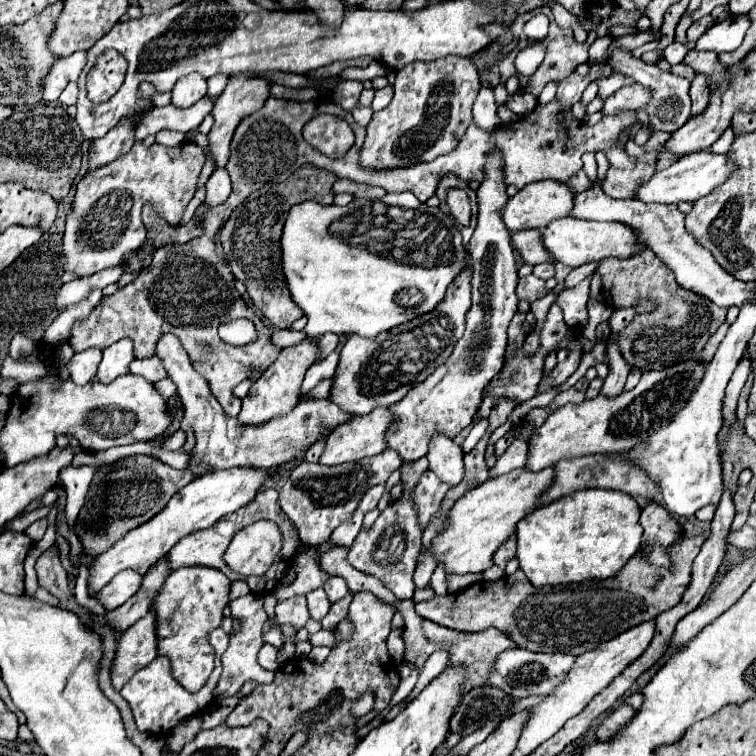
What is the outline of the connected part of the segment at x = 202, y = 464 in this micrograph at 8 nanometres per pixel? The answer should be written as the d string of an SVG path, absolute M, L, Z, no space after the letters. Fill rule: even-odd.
M162 334L156 342L156 356L164 362L168 376L178 386L178 396L184 404L182 424L194 428L196 448L190 470L196 476L202 476L208 470L226 470L226 468L280 468L284 464L296 462L310 446L324 440L336 426L348 422L352 414L342 412L330 400L300 400L298 406L286 414L272 418L264 424L240 424L236 418L230 418L222 412L222 406L212 396L208 382L198 376L192 368L192 362L182 348L180 340L174 334Z

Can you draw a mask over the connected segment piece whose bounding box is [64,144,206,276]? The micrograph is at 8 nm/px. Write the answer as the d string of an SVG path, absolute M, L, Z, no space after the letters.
M134 144L122 160L108 164L108 168L88 172L78 184L72 212L66 220L64 270L78 276L90 276L122 264L122 256L138 250L144 240L140 218L144 204L150 204L170 226L178 226L196 192L204 160L204 152L198 144L180 144L178 148L166 148L160 144L146 148L144 144Z

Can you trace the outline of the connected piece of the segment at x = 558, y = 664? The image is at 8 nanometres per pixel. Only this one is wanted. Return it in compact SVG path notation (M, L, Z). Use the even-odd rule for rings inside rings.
M510 648L498 654L494 668L490 670L486 682L482 686L492 686L492 688L500 688L506 694L518 698L518 696L546 696L546 692L550 692L550 688L554 688L554 684L560 684L566 678L566 672L572 668L574 664L574 656L564 656L564 654L538 654L538 652L530 652L524 648Z

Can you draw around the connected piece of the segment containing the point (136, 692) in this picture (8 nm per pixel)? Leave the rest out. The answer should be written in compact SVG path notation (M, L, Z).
M216 628L210 632L208 636L212 648L214 648L214 654L216 654L216 662L214 662L214 670L206 682L206 686L202 686L198 692L186 692L172 676L170 676L170 664L164 656L158 656L154 658L146 668L138 670L138 674L134 678L130 678L120 694L122 698L130 704L132 708L132 714L134 714L134 720L136 720L136 726L140 732L146 732L150 736L162 736L166 732L170 732L180 720L184 718L190 718L192 714L204 710L210 706L210 702L214 700L212 692L214 692L214 684L218 682L218 676L222 672L222 664L220 664L220 656L224 654L224 650L228 648L228 634L222 630L222 628Z

